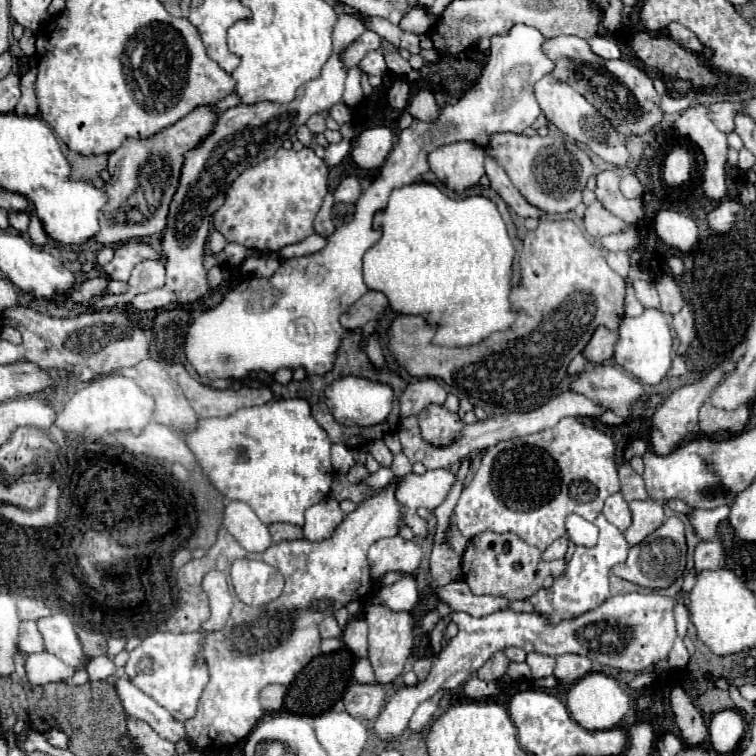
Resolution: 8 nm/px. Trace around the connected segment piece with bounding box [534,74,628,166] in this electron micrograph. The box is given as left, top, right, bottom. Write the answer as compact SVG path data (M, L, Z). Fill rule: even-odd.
M546 74L544 78L540 78L534 84L534 94L536 100L544 112L544 116L560 130L564 132L568 138L586 144L590 150L594 150L594 154L598 154L600 158L604 158L606 162L624 166L628 164L628 150L624 148L622 140L618 138L618 132L610 126L610 122L606 122L606 118L602 118L598 114L598 110L594 110L594 106L590 106L590 102L586 102L586 98L582 98L582 94L578 94L572 86L566 86L564 82L554 80L550 74Z

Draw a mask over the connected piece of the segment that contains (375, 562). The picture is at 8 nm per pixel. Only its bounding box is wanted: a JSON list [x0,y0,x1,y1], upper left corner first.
[368,536,422,580]

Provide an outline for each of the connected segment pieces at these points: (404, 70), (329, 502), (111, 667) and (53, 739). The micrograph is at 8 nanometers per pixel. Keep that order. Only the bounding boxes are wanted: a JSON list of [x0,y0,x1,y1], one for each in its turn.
[[386,50,412,76],[302,498,344,542],[86,656,118,682],[46,728,68,748]]

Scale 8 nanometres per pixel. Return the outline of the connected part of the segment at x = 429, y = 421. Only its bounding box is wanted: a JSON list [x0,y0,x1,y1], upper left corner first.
[418,404,464,446]

